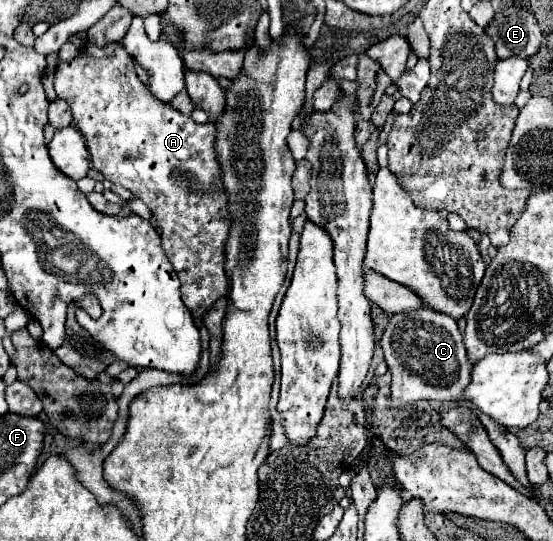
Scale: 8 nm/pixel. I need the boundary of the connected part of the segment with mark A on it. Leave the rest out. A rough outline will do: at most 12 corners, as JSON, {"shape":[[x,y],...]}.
{"shape":[[120,43],[58,61],[92,167],[162,227],[182,301],[228,295],[212,123]]}

